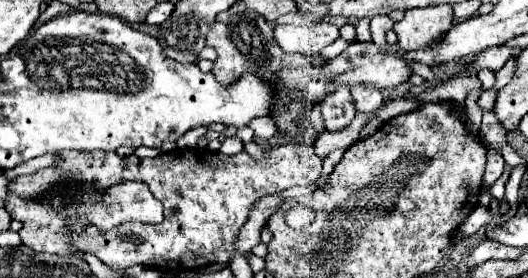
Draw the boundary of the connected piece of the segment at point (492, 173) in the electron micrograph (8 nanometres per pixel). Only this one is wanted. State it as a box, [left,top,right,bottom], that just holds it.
[482,150,504,186]

